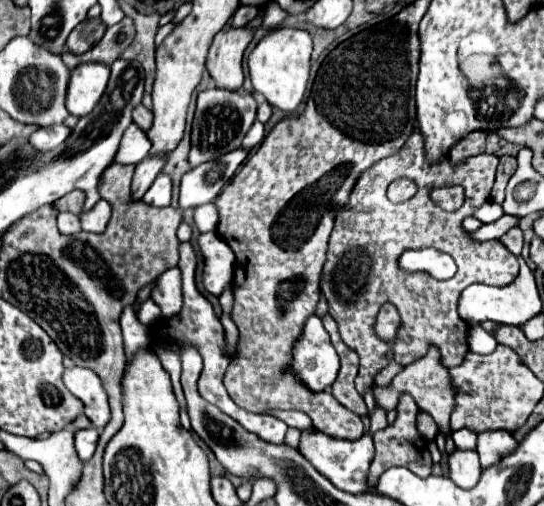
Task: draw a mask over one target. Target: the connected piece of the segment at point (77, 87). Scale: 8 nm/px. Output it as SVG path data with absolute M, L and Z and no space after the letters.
M81 63L71 71L67 87L67 109L71 115L85 117L93 111L107 87L109 71L111 67L103 63Z

